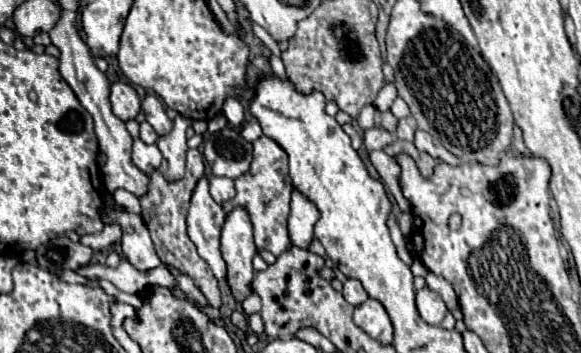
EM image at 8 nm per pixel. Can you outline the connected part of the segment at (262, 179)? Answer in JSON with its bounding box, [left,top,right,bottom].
[222,136,292,254]

